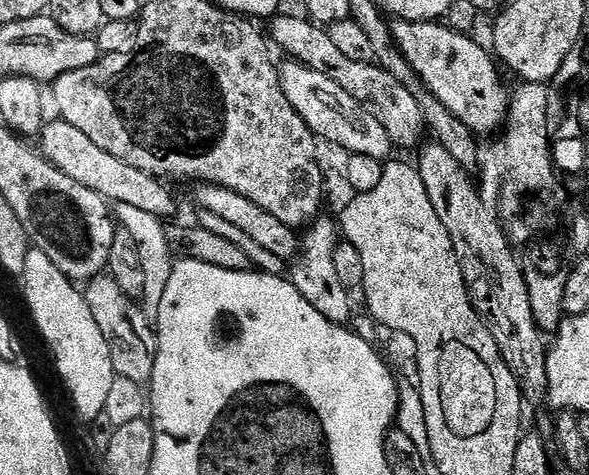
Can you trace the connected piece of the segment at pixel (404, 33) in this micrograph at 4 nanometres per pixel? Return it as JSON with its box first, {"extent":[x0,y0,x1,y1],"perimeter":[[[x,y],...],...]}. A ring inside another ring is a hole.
{"extent":[389,18,511,137],"perimeter":[[[394,18],[389,23],[394,41],[422,87],[428,89],[475,137],[493,137],[493,132],[498,132],[505,125],[511,93],[508,88],[506,92],[502,85],[503,73],[487,49],[486,53],[476,41],[469,40],[462,32],[445,28],[442,22]]]}

